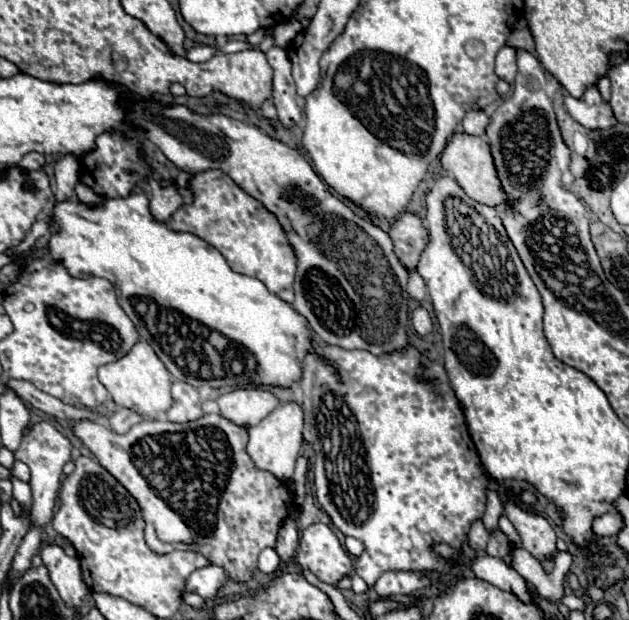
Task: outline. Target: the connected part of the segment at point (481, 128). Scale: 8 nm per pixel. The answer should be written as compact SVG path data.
M471 110L463 118L463 130L471 136L485 136L487 126L489 126L489 116L483 110Z

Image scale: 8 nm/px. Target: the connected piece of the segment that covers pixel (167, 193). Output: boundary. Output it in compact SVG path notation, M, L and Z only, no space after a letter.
M153 182L153 190L151 190L151 214L157 222L167 222L175 210L183 204L175 184L169 188L161 188L157 182Z

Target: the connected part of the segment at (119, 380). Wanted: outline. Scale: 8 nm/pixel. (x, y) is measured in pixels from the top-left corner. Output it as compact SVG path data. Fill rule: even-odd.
M147 342L135 344L135 348L127 356L99 368L99 380L109 390L111 398L113 398L113 402L117 406L129 408L129 410L133 410L135 414L139 414L143 418L153 420L157 414L167 412L171 408L171 404L173 404L173 398L171 398L171 374L163 366L163 362L155 356L153 348Z

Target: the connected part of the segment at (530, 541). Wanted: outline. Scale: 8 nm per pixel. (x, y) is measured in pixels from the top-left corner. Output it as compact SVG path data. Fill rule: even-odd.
M515 502L505 504L505 514L517 528L527 552L537 560L553 560L557 556L557 536L545 518L523 512Z

